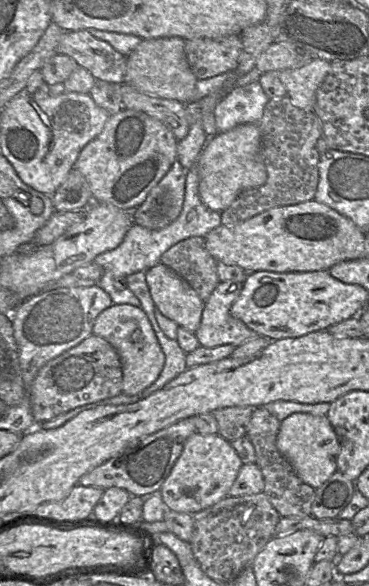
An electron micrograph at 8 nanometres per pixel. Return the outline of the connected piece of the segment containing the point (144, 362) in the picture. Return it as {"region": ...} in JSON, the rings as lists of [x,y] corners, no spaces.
{"region":[[[114,304],[102,311],[94,321],[93,334],[108,341],[119,354],[122,363],[122,393],[141,393],[159,377],[165,364],[165,355],[151,323],[141,307]]]}

